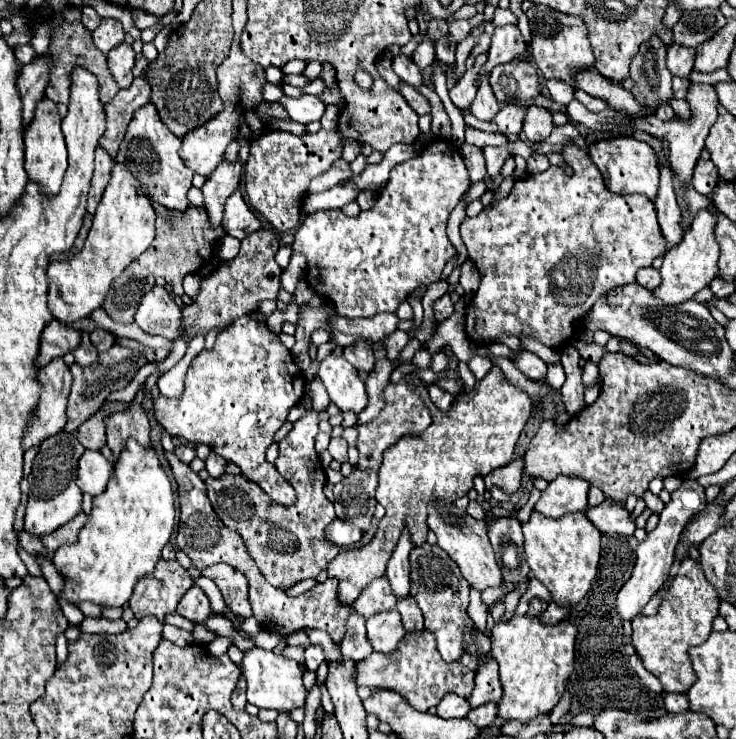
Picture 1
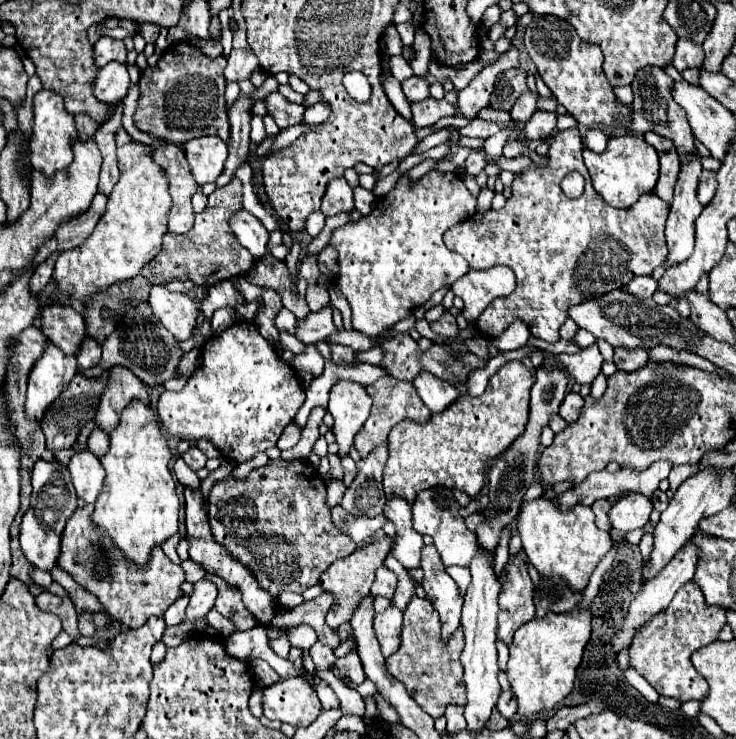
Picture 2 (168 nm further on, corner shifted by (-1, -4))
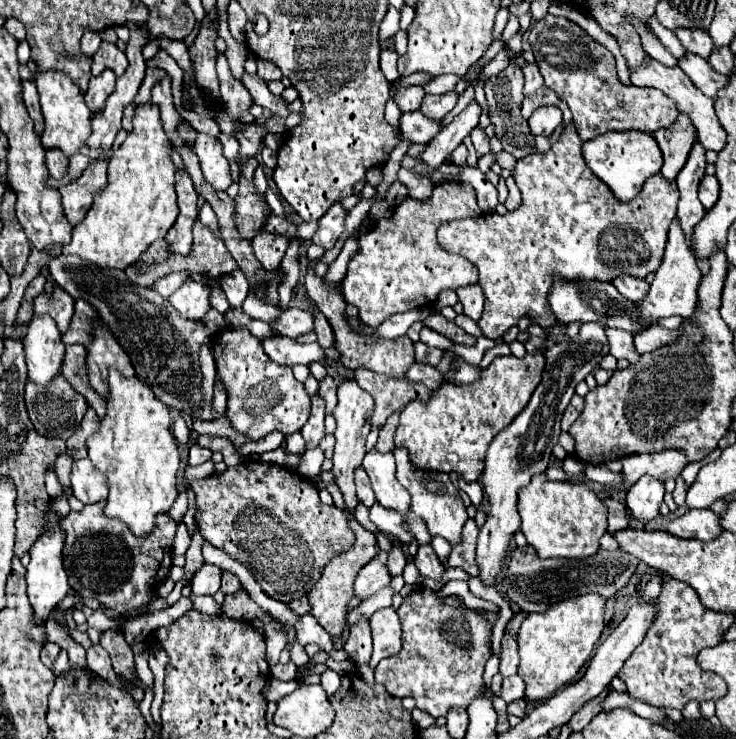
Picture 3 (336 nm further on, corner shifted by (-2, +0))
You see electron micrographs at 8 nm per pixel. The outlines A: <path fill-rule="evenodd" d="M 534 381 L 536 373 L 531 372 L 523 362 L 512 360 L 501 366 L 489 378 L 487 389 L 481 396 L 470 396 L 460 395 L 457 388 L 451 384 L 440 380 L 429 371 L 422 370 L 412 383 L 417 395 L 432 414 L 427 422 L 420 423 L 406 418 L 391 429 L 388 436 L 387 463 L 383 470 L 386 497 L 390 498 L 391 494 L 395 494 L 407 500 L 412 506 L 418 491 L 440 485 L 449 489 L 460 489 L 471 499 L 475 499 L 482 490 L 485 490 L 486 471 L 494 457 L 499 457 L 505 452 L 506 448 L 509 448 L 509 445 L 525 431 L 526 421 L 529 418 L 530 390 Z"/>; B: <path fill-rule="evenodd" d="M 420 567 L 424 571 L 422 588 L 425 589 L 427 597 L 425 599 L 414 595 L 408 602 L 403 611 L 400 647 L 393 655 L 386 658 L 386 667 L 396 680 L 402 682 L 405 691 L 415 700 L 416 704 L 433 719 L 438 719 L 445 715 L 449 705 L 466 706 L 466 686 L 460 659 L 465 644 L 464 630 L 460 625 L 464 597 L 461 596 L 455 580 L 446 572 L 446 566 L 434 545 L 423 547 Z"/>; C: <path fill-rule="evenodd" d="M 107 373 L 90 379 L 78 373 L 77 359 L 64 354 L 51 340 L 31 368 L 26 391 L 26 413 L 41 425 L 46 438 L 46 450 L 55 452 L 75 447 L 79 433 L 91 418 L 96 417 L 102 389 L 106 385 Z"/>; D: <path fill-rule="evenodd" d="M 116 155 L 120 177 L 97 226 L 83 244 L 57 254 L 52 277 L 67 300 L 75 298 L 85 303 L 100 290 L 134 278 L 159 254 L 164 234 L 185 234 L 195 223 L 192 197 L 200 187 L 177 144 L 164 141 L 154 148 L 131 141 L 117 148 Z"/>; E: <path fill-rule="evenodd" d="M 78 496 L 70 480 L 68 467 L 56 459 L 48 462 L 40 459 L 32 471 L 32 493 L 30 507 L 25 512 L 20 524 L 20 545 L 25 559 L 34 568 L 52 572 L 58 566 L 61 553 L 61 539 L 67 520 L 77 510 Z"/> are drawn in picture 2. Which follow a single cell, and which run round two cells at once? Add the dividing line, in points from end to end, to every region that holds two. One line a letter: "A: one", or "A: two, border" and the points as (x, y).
A: two, border (459, 394), (443, 410), (432, 413)
B: two, border (425, 599), (429, 601), (439, 618), (441, 638), (443, 640), (447, 640), (459, 624)
C: two, border (77, 372), (68, 382), (66, 388), (45, 409), (39, 422)
D: two, border (155, 148), (152, 157), (166, 177), (167, 190), (172, 201), (167, 217), (168, 232)
E: one

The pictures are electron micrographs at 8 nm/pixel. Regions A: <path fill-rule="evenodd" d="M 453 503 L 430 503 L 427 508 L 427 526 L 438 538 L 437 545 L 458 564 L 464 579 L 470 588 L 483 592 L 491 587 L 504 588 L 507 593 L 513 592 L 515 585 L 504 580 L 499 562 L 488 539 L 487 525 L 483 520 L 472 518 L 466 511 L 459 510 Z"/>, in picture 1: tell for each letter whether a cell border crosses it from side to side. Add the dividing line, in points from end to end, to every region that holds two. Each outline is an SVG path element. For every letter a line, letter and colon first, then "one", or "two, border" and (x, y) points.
A: one

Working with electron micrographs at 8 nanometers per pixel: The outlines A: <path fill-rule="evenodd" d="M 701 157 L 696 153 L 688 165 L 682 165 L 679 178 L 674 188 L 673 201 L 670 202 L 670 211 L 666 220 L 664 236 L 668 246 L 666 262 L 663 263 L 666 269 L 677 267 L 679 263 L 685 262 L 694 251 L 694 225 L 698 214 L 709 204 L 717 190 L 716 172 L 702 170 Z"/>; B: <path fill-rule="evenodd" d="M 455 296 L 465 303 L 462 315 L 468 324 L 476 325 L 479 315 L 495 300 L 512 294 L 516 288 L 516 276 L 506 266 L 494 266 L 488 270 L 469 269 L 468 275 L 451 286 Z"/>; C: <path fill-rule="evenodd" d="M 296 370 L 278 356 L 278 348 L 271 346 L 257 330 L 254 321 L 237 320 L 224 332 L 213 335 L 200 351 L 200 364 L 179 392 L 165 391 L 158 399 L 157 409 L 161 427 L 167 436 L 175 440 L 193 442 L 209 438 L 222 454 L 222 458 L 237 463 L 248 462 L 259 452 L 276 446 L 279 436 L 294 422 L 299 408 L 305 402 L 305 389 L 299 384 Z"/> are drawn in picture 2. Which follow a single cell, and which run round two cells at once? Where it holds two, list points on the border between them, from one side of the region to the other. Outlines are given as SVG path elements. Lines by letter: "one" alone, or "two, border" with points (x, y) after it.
A: two, border (702, 170), (698, 175), (695, 192), (696, 198), (704, 206)
B: one
C: one

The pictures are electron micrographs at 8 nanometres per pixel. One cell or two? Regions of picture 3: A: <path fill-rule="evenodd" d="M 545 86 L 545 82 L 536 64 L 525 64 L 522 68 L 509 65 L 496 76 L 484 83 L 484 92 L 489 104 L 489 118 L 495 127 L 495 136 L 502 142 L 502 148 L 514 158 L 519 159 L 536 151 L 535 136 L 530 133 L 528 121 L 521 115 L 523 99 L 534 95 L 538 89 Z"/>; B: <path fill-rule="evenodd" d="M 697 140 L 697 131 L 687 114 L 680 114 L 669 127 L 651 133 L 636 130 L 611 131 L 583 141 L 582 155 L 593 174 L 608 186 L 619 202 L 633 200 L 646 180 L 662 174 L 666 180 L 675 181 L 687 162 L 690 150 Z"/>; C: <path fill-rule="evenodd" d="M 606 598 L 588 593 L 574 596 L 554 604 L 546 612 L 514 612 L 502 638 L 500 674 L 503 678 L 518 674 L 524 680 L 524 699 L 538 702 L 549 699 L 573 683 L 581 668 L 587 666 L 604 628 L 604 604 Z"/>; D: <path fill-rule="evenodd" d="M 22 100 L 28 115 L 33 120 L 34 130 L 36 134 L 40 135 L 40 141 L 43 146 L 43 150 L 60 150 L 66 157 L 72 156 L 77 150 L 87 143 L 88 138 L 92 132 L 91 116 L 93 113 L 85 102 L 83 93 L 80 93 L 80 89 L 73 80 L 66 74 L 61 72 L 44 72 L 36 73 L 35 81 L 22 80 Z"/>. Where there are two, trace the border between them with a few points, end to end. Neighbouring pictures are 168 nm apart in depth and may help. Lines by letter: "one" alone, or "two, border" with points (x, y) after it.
A: two, border (521, 68), (524, 78), (522, 87), (522, 95), (524, 97)
B: two, border (651, 133), (662, 155), (662, 165), (659, 172)
C: two, border (527, 613), (518, 628), (516, 647), (519, 662), (516, 669), (517, 673)
D: two, border (34, 82), (43, 120), (43, 128), (40, 135)

